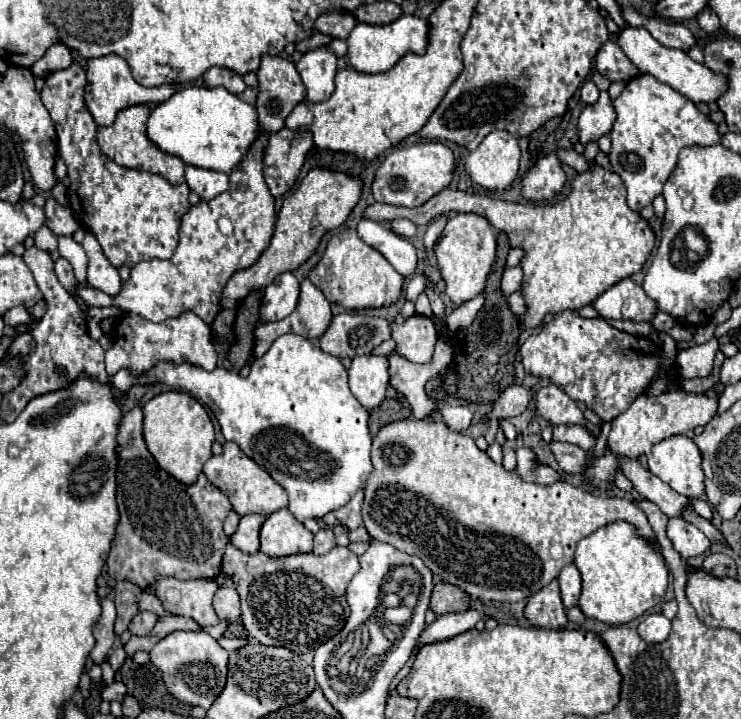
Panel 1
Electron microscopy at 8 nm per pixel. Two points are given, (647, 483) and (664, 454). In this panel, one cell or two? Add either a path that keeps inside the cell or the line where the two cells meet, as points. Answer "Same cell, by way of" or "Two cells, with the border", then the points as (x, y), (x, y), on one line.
Two cells, with the border (647, 467), (652, 475), (659, 477), (676, 493), (690, 499)

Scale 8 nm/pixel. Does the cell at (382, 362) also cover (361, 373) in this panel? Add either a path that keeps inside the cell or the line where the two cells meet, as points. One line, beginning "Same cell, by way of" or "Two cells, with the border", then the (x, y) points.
Same cell, by way of (372, 368)

